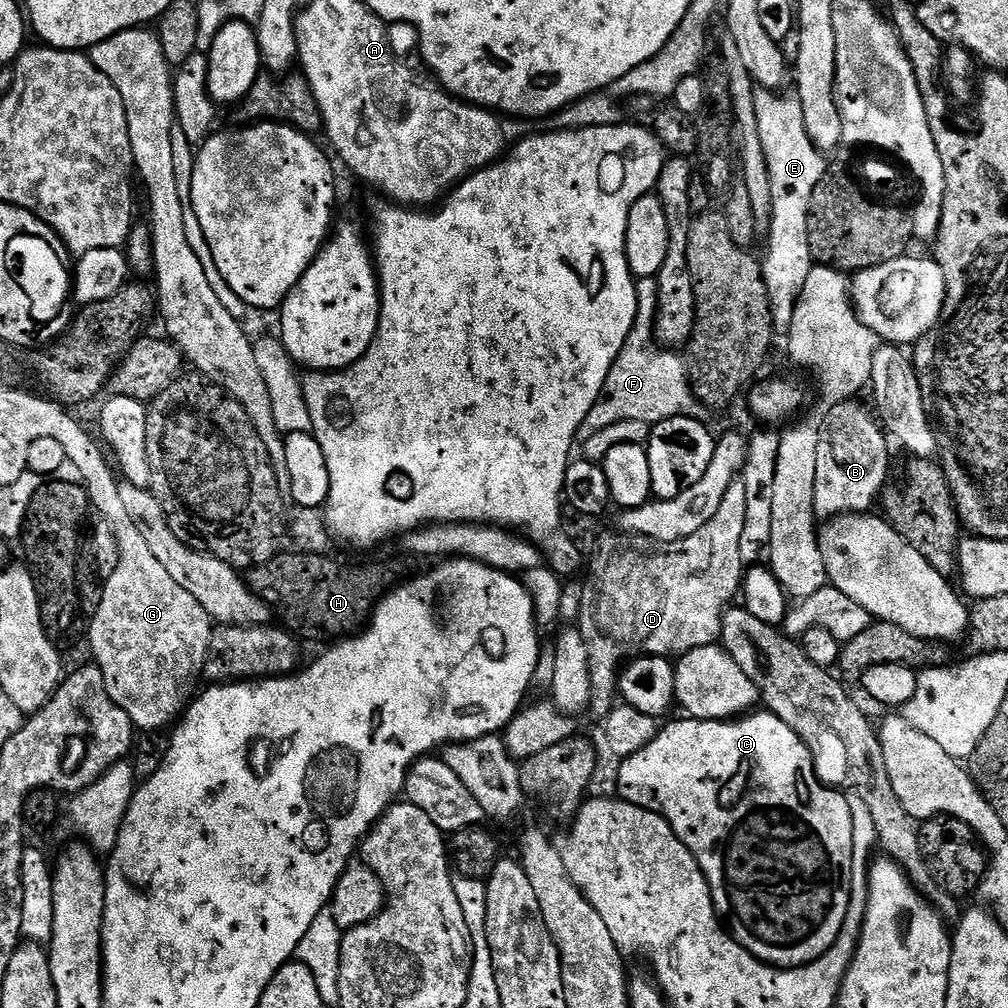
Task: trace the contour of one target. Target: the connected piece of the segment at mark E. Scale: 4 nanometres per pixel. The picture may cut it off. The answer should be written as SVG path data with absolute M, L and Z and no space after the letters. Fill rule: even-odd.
M772 90L757 91L756 108L758 134L761 135L770 193L773 194L772 220L766 233L768 253L762 256L762 267L766 290L770 294L772 327L777 337L784 338L790 330L790 322L794 322L794 306L802 294L802 286L806 286L806 278L814 266L808 237L808 211L814 186L818 186L826 171L826 156L814 146L810 134L806 134L799 99L780 95L784 94Z

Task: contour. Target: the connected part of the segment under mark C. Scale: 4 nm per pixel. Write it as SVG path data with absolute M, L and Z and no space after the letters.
M756 710L730 720L683 719L676 720L673 724L665 723L654 742L650 742L650 746L638 750L638 754L630 758L619 761L620 769L616 772L616 784L620 787L619 799L663 816L676 837L688 847L690 854L694 854L712 891L717 913L726 918L731 935L752 956L757 956L774 968L801 968L803 964L822 958L822 954L826 954L826 950L830 950L830 946L834 946L841 939L840 931L848 920L848 907L852 904L854 881L851 878L851 843L854 832L845 793L821 784L812 765L810 750L801 742L798 734L794 734L794 730L790 730L790 726L786 726L786 722L778 719L773 712Z

